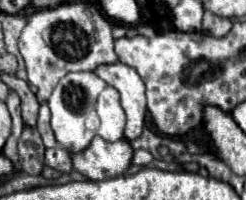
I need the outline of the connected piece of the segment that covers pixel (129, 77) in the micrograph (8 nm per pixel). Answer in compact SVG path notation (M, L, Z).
M110 63L110 65L98 65L94 73L104 79L108 85L118 89L122 97L122 109L126 111L126 139L136 139L142 133L144 127L144 115L146 115L146 95L144 95L144 81L138 77L138 73L124 65L124 63Z

